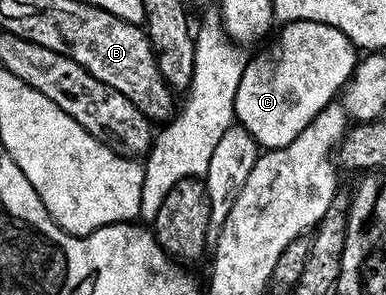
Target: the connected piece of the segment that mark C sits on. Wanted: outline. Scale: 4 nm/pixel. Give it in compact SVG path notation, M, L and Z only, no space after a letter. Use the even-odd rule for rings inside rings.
M289 21L282 28L279 45L248 60L237 87L234 120L264 150L293 143L308 123L336 100L357 64L357 47L337 27L316 21Z

